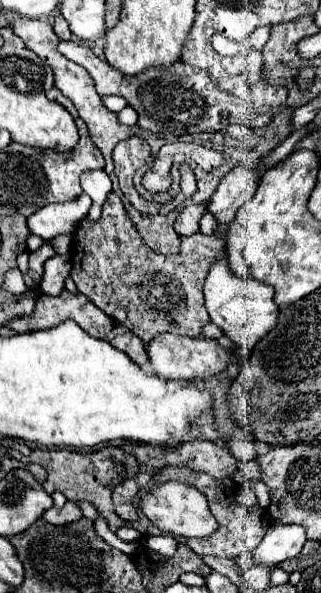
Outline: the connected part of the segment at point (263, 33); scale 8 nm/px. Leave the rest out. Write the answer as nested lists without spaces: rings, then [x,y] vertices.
[[[270,27],[257,28],[250,36],[250,44],[257,50],[261,50],[270,36]]]

